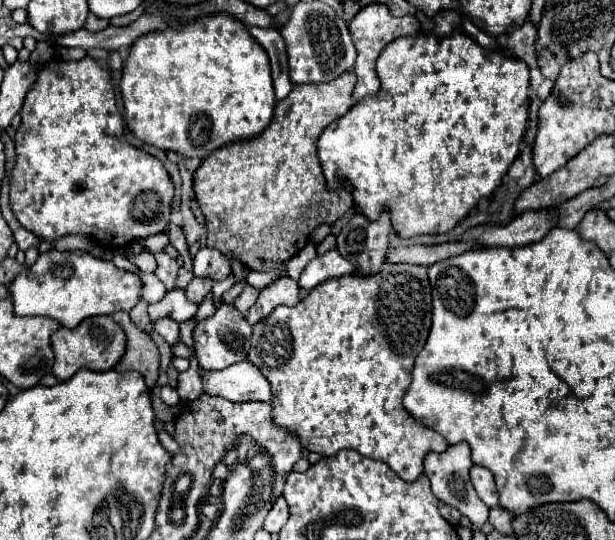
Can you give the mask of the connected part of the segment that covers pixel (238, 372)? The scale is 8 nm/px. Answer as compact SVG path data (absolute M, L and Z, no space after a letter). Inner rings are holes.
M247 359L221 371L205 371L201 375L203 391L221 395L229 401L273 401L271 383Z

